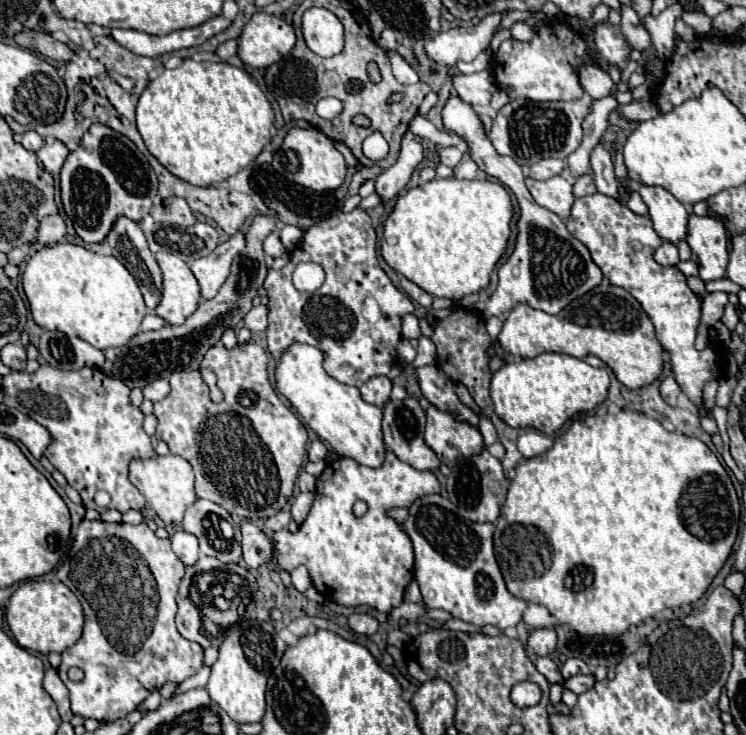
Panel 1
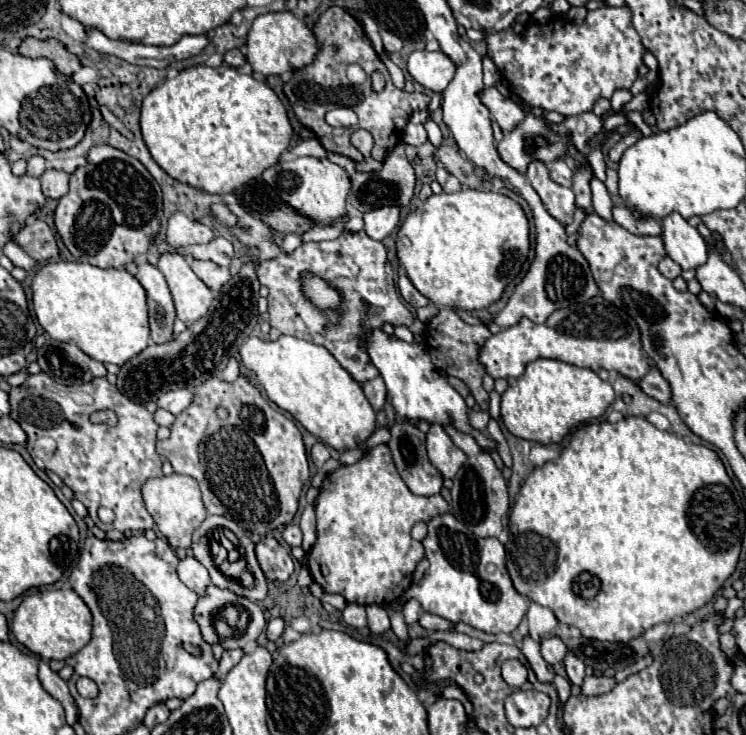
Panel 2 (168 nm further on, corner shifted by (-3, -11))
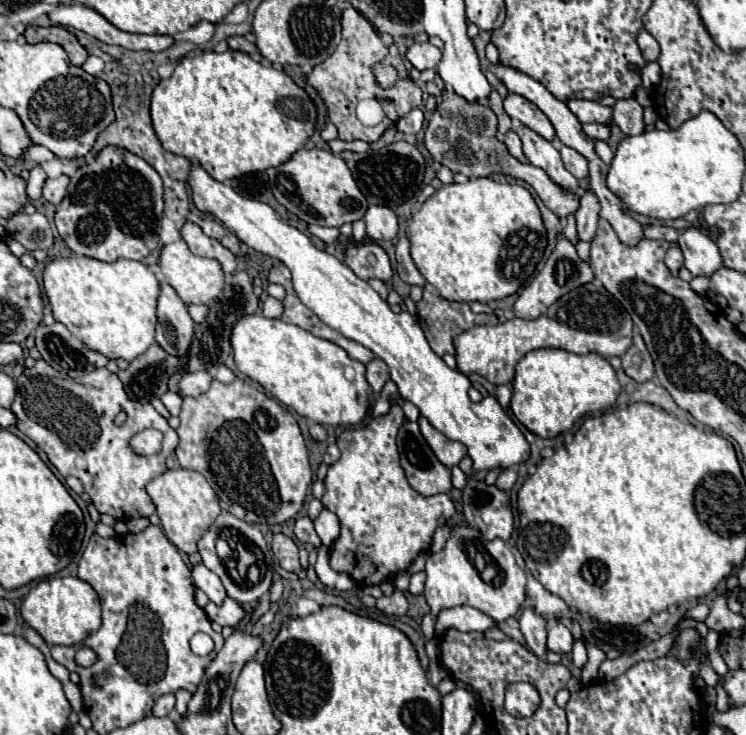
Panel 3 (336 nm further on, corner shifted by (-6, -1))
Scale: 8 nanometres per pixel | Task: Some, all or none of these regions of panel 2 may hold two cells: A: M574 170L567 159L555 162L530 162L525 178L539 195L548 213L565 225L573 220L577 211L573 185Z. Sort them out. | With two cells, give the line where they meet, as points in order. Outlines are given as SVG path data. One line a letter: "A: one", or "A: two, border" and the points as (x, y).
A: two, border (547, 164), (550, 177), (555, 182), (570, 188)

